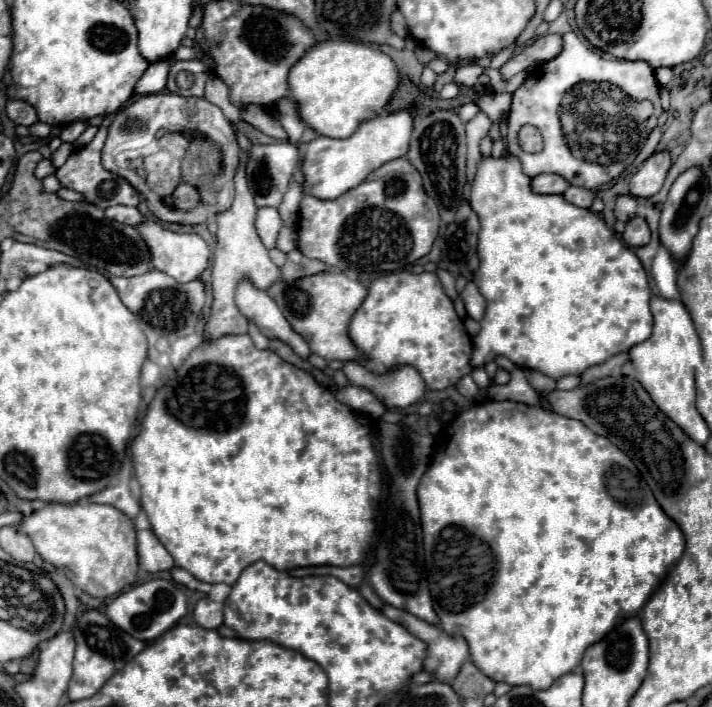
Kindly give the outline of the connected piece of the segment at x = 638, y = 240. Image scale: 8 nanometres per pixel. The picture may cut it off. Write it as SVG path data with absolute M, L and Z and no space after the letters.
M633 217L627 221L627 227L625 227L625 233L623 233L623 241L635 249L635 247L641 247L641 245L647 245L651 239L651 231L649 231L649 225L643 217Z

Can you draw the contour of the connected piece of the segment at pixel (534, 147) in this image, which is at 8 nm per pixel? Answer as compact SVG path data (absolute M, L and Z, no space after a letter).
M523 129L519 133L519 143L521 143L521 149L527 153L541 151L541 135L537 133L537 129Z

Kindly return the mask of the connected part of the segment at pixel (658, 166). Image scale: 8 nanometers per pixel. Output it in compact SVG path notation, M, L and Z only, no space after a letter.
M655 151L631 175L631 181L629 181L631 195L633 197L653 197L655 193L659 193L669 167L671 167L671 153L669 151Z

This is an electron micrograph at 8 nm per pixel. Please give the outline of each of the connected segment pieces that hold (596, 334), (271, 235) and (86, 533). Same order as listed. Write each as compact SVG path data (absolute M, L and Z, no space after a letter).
M507 153L501 157L481 157L477 171L475 171L475 179L471 183L471 197L469 203L473 207L473 211L479 215L481 221L481 231L479 231L479 247L477 247L477 255L481 259L481 265L473 277L473 283L479 287L481 295L487 301L487 311L485 317L481 319L481 331L479 335L473 339L473 367L481 367L487 361L493 361L495 357L507 357L511 359L515 365L519 367L529 367L529 369L537 369L553 379L559 379L563 375L573 375L573 373L583 373L587 367L597 365L605 359L609 359L615 353L627 351L631 345L637 345L645 339L651 337L651 329L653 329L653 315L649 311L649 299L651 299L651 287L647 281L647 273L641 265L641 261L637 259L637 255L623 247L623 243L617 239L617 235L605 225L603 219L599 219L595 213L581 209L573 203L569 203L563 195L539 195L533 193L531 189L531 177L523 173L521 161Z
M263 207L257 211L257 221L255 221L255 227L257 227L257 233L263 241L263 245L267 249L275 247L275 241L277 241L277 235L279 235L279 229L281 229L281 217L277 213L277 209L273 207Z
M53 503L53 505L47 505L47 507L31 513L29 517L25 517L19 525L19 531L33 539L37 553L45 561L49 561L53 567L65 571L69 575L69 579L81 591L89 593L91 597L99 597L99 599L115 597L123 589L131 587L137 579L139 561L137 561L135 527L133 527L133 521L125 513L115 509L113 505L79 505L79 503L61 505L61 503Z

